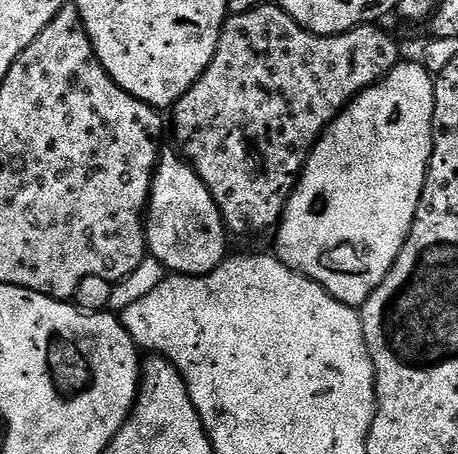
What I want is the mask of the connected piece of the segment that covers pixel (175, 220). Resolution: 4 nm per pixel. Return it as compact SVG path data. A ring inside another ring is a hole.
M169 150L162 151L157 161L157 171L153 173L153 189L149 191L149 206L145 217L145 242L147 252L152 259L159 261L160 264L164 264L170 273L183 276L206 276L206 274L218 268L227 259L227 252L225 252L225 236L227 237L225 221L221 219L221 212L217 208L217 203L213 201L213 195L207 190L207 186L199 178L196 170L182 159L176 151L173 152L169 152Z

